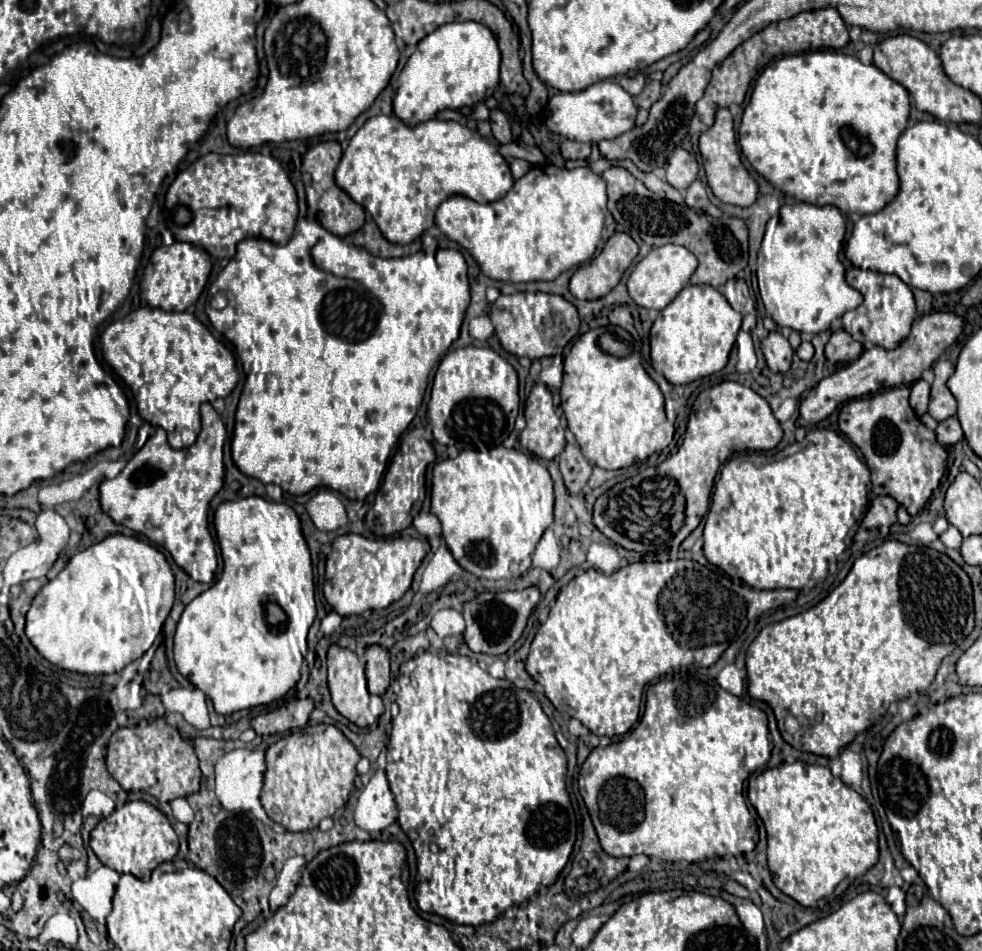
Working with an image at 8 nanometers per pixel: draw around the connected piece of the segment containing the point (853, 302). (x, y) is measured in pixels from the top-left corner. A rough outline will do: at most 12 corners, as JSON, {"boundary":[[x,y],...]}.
{"boundary":[[782,205],[758,253],[780,327],[822,333],[862,303],[834,205]]}

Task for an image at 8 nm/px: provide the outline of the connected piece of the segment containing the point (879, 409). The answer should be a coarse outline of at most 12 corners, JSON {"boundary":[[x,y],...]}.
{"boundary":[[908,387],[842,405],[872,493],[914,517],[940,485],[946,449]]}

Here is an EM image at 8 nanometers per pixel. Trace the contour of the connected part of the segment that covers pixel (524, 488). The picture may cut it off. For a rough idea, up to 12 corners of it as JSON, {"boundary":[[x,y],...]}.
{"boundary":[[496,447],[432,469],[432,513],[480,579],[530,569],[548,469]]}

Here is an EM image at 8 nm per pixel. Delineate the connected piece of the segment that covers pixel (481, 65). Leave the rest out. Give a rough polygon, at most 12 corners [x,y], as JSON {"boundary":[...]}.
{"boundary":[[476,21],[438,27],[398,77],[408,125],[494,93],[500,51]]}

